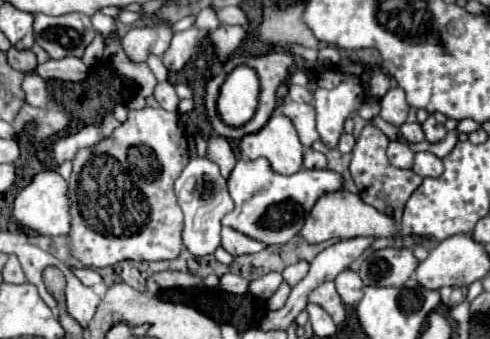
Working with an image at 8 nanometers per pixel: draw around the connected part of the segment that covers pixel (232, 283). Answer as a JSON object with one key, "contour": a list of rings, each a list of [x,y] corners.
{"contour":[[[224,273],[220,277],[220,289],[228,291],[228,293],[244,295],[244,293],[248,293],[248,287],[250,287],[250,279],[244,279],[244,277],[238,277],[232,273]]]}

